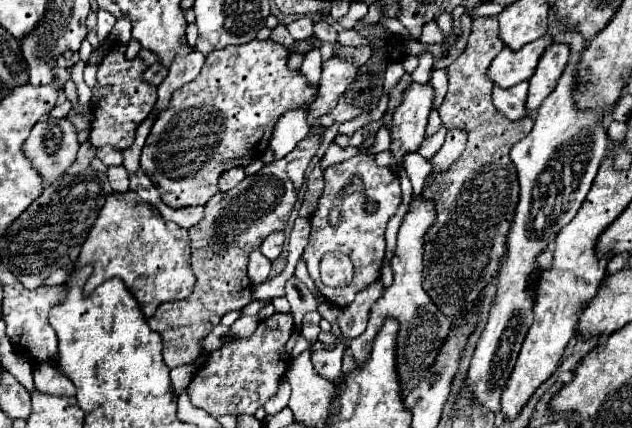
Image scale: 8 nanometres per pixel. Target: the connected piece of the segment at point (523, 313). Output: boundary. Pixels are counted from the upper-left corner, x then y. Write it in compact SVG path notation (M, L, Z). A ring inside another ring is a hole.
M562 28L554 36L554 42L566 42L570 46L570 60L554 92L542 102L542 108L538 108L532 132L510 150L510 158L518 170L520 200L508 236L508 252L502 258L498 274L496 304L478 340L466 376L466 390L472 394L472 400L490 412L500 412L502 390L510 378L522 340L530 328L530 296L534 296L534 276L538 274L534 260L556 238L560 228L576 216L610 142L604 126L604 114L580 110L574 102L578 64L582 62L582 54L588 46L586 38L576 28Z

